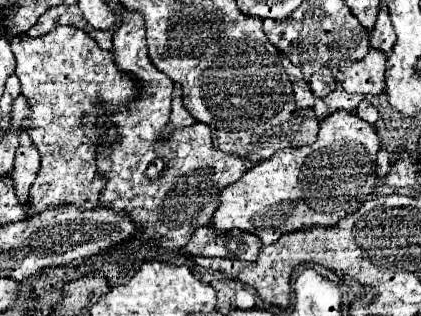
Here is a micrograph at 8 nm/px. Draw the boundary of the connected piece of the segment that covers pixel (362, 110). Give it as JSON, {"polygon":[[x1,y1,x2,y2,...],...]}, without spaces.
{"polygon":[[361,101,361,103,357,105,355,113,357,113,357,117,365,119,365,121,371,123,371,125,377,121,377,109,375,109,371,103,367,103,367,101]]}

